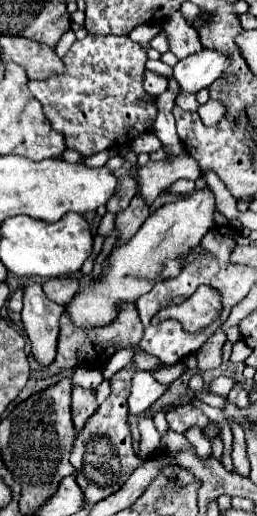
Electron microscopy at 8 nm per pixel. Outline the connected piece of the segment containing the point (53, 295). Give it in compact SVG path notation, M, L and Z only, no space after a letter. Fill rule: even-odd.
M67 276L67 278L51 278L43 284L43 292L47 294L49 300L67 306L67 302L71 302L71 298L75 298L75 294L79 292L79 282L77 276Z

